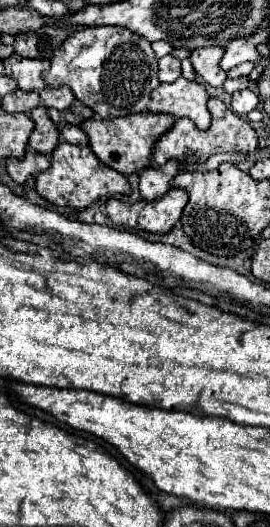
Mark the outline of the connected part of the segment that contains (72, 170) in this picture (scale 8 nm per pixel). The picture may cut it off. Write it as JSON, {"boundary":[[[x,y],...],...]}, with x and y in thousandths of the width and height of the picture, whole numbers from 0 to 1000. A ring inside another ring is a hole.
{"boundary":[[[230,268],[185,294],[193,313],[133,336],[133,362],[215,393],[259,393],[274,400],[319,397],[333,385],[385,370],[481,370],[481,351],[467,336],[400,313],[385,313],[333,279],[289,279]]]}

